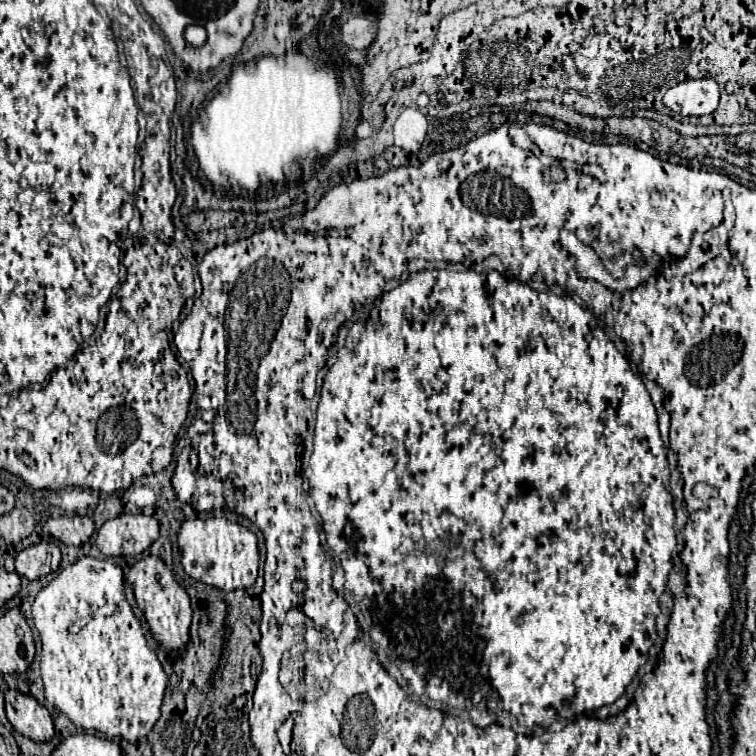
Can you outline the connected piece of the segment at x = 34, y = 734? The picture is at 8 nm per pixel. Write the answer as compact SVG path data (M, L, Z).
M19 691L5 693L5 709L7 719L15 731L31 741L51 741L55 735L53 719L49 711L37 703L31 695L23 695Z

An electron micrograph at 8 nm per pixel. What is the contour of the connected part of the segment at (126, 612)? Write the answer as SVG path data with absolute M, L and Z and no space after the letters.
M83 557L71 567L63 569L45 589L39 591L33 603L33 623L43 643L41 677L47 703L65 713L75 727L101 731L109 739L121 737L129 743L145 741L147 733L161 715L167 675L157 661L157 655L149 649L143 629L125 599L121 567L111 559Z

